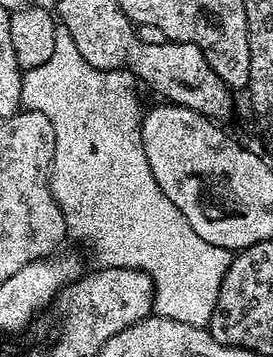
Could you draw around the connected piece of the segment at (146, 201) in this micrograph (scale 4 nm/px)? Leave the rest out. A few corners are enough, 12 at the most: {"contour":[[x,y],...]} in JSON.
{"contour":[[64,26],[20,101],[67,238],[207,328],[233,252],[162,193],[138,80]]}

